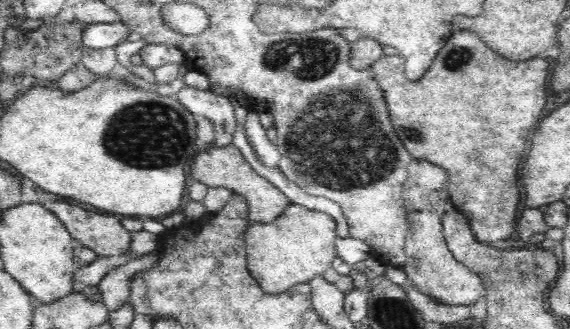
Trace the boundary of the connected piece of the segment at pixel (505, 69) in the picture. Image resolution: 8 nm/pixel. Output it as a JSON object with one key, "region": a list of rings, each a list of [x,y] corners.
{"region":[[[456,30],[436,56],[430,69],[419,79],[408,79],[405,74],[405,59],[401,55],[377,59],[370,73],[379,82],[384,92],[394,129],[400,133],[402,127],[408,131],[422,129],[422,147],[418,141],[404,141],[406,149],[416,159],[432,161],[448,171],[448,191],[452,193],[453,207],[469,219],[476,240],[489,245],[508,240],[517,229],[516,209],[520,203],[518,187],[518,165],[524,153],[524,141],[530,129],[538,123],[546,105],[546,81],[548,81],[547,58],[536,56],[523,62],[510,61],[492,53],[476,33]]]}

